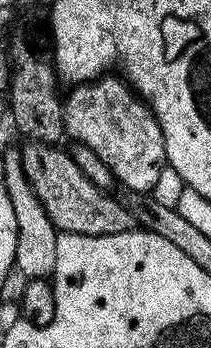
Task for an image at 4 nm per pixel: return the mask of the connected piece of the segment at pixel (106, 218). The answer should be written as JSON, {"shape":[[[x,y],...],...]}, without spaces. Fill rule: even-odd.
{"shape":[[[35,141],[21,146],[24,168],[48,208],[56,228],[61,232],[83,234],[111,234],[133,231],[137,223],[129,213],[127,206],[112,197],[110,193],[94,185],[80,167],[73,161],[71,154],[62,151],[59,146],[46,145]]]}

